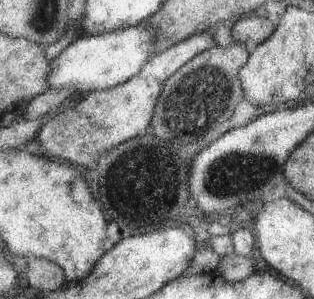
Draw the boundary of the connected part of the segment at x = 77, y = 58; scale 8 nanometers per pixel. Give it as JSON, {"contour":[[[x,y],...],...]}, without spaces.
{"contour":[[[146,24],[97,37],[83,36],[51,60],[49,84],[53,89],[74,89],[74,97],[78,98],[95,91],[115,88],[136,77],[149,60],[157,55],[153,51],[155,45],[154,34]]]}

